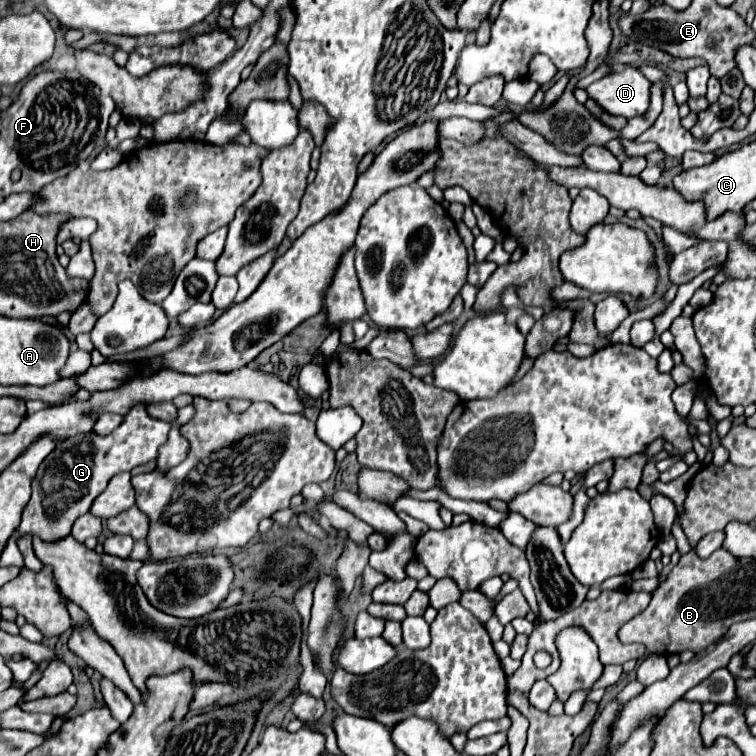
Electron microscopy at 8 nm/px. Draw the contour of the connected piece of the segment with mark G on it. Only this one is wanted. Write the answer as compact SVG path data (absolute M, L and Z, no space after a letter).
M137 403L127 413L123 423L115 431L111 431L111 435L95 435L93 431L89 431L89 433L79 433L79 435L69 437L67 441L59 443L51 451L51 455L47 455L45 461L39 465L37 477L33 479L33 495L23 511L23 519L21 519L17 533L19 535L39 535L43 541L55 541L55 539L67 537L71 533L73 521L89 511L93 499L107 487L107 483L113 475L117 475L121 471L131 471L133 467L149 463L149 461L157 461L159 447L167 443L169 431L171 431L169 423L151 419L151 415L147 415L147 405Z

